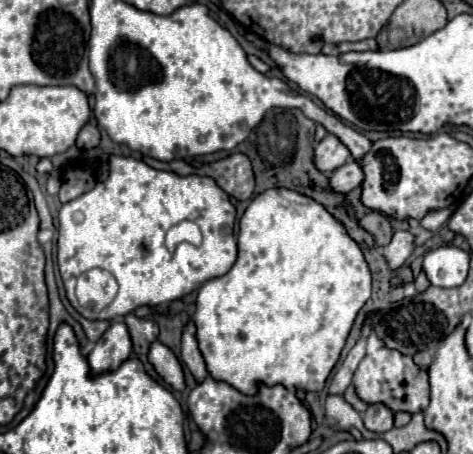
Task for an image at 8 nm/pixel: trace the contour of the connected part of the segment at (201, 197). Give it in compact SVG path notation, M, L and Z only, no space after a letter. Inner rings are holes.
M110 155L108 167L110 175L106 181L64 203L58 215L58 267L66 297L80 315L112 321L116 317L126 317L142 305L176 301L192 293L204 281L228 273L238 253L234 239L236 209L230 203L228 193L224 193L212 177L182 177L172 171L158 171L140 159L124 155ZM184 219L194 221L200 227L204 241L200 247L188 245L188 253L182 253L186 247L180 247L176 261L176 253L166 249L164 237L172 225ZM90 267L110 271L120 285L116 299L102 311L82 307L76 297L78 277Z

